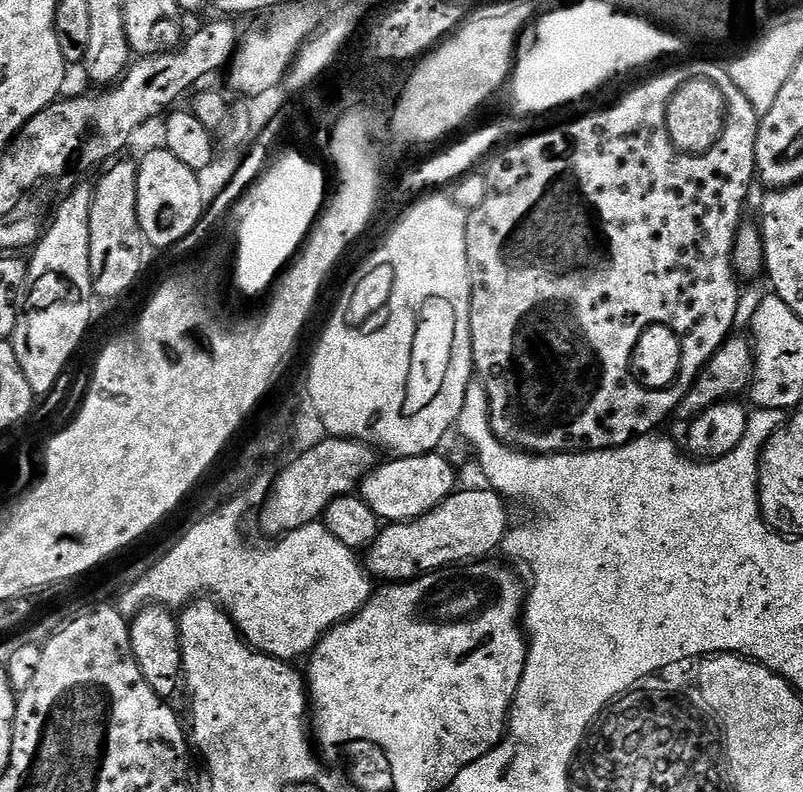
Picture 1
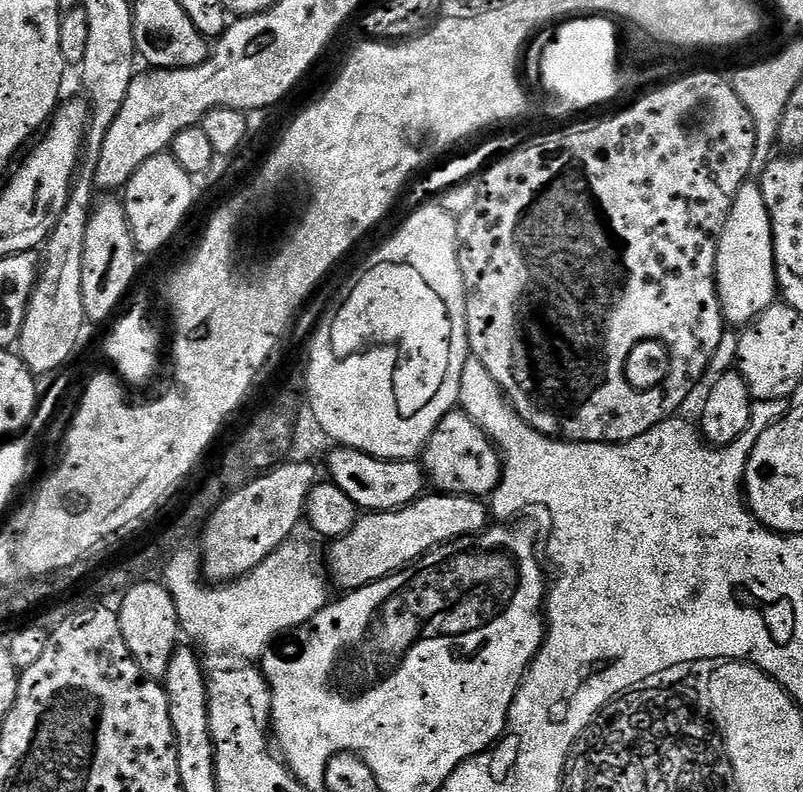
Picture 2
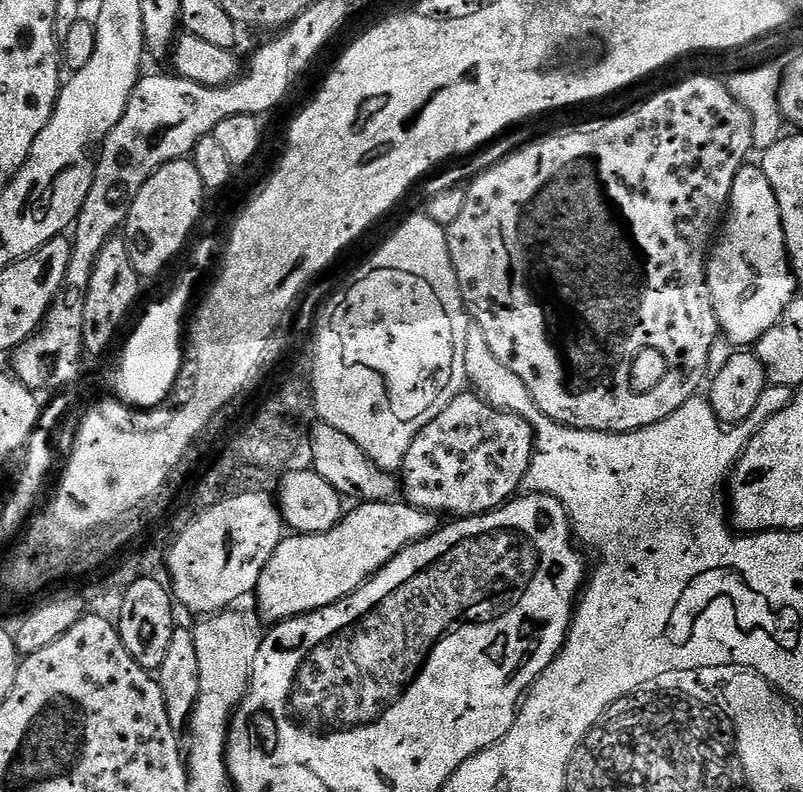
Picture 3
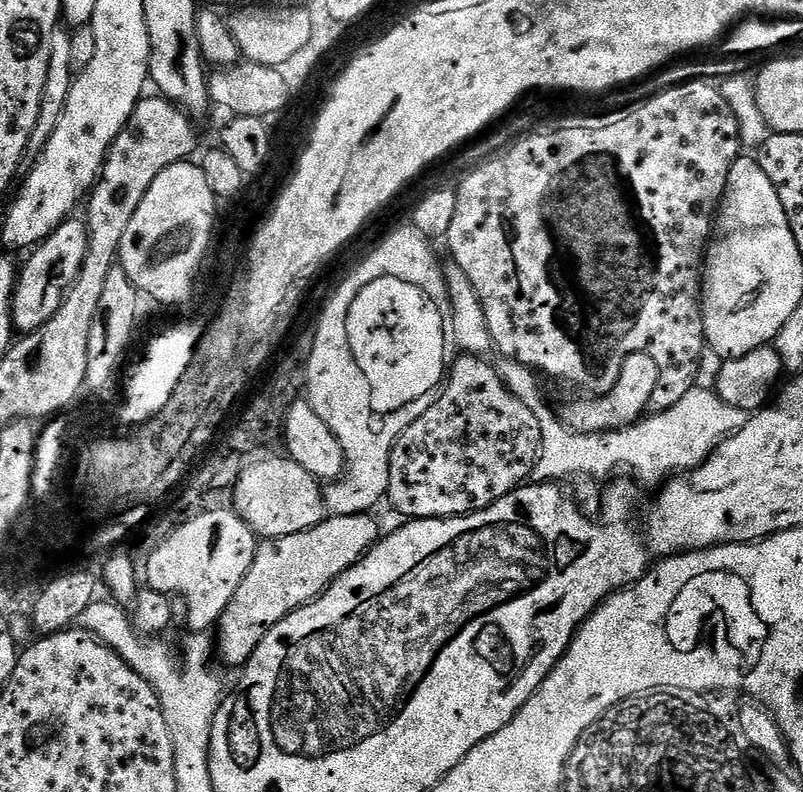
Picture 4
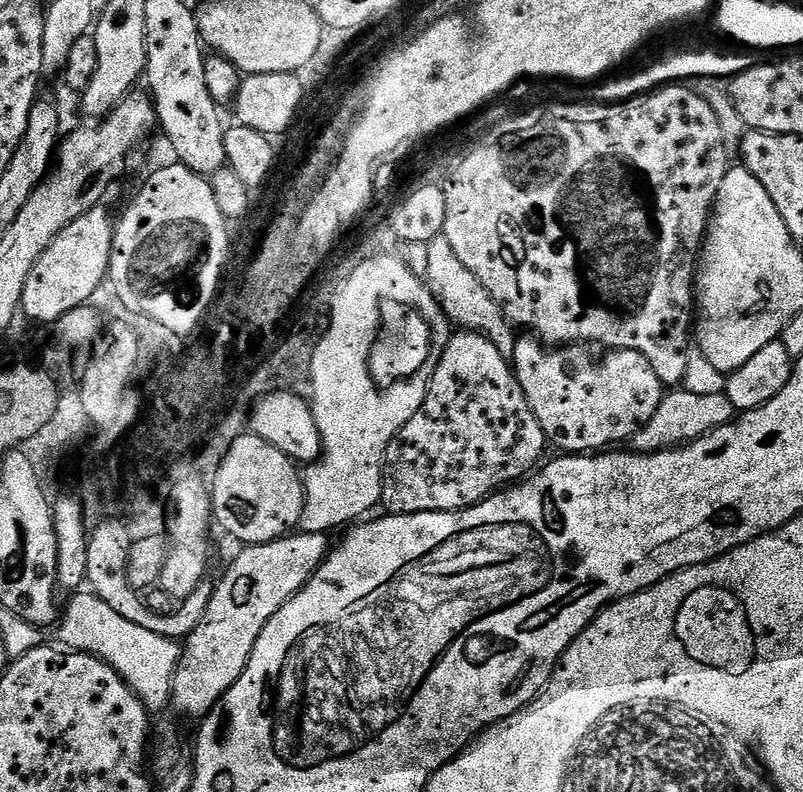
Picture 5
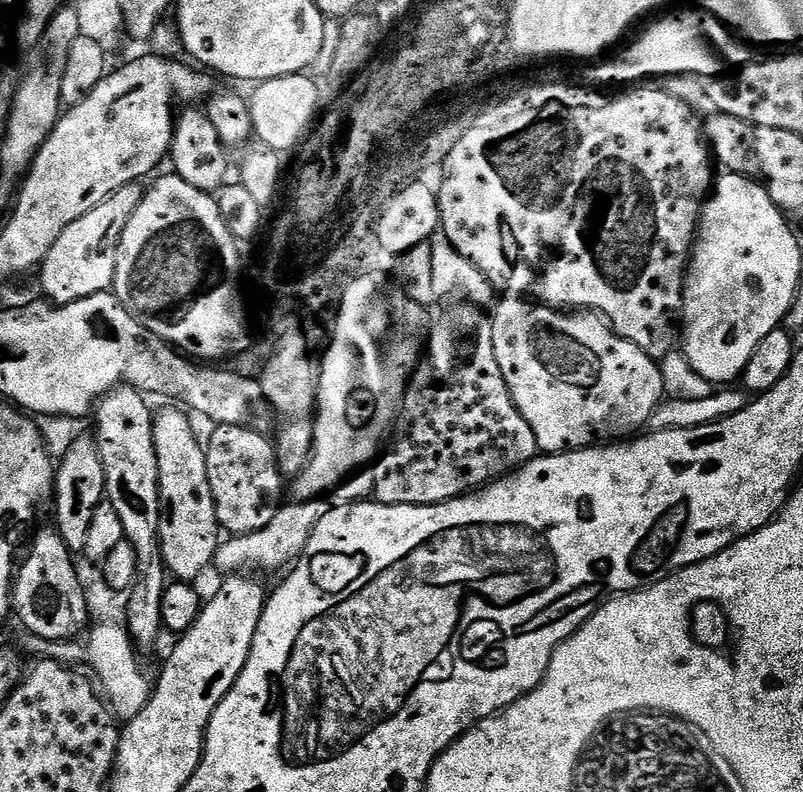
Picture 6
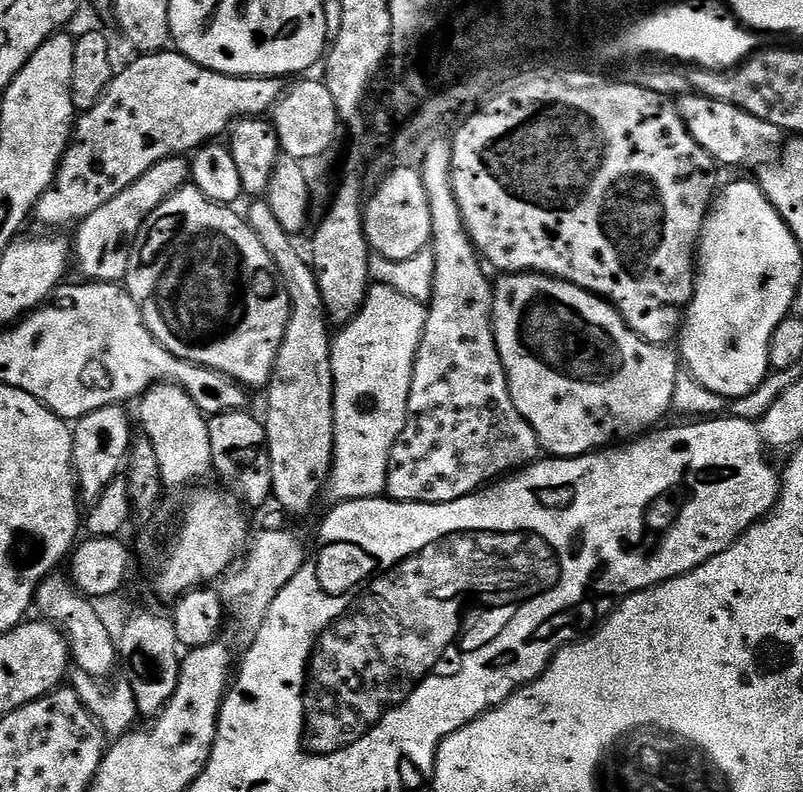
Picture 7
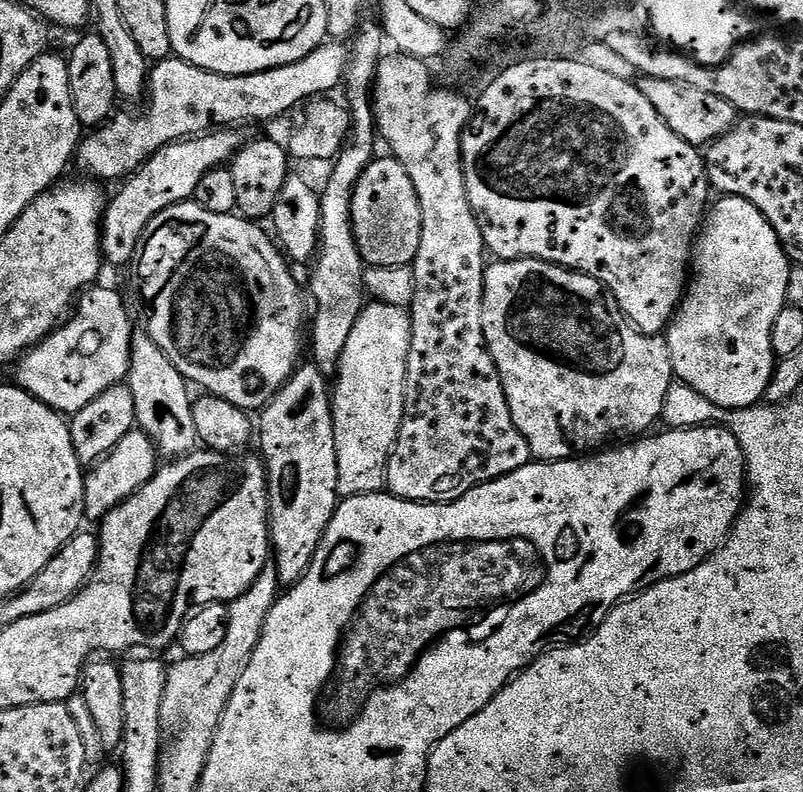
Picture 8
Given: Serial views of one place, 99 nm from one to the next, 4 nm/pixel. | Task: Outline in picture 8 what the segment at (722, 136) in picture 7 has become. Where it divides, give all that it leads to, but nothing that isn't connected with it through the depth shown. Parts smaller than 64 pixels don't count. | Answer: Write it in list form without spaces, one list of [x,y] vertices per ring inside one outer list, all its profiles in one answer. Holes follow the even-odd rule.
[[[645,78],[638,84],[640,93],[666,118],[666,126],[678,134],[686,142],[697,146],[707,146],[713,140],[726,135],[738,119],[736,107],[726,98],[718,98],[718,94],[706,94],[706,90],[698,90],[698,86],[683,84],[677,80],[663,80],[662,78]]]

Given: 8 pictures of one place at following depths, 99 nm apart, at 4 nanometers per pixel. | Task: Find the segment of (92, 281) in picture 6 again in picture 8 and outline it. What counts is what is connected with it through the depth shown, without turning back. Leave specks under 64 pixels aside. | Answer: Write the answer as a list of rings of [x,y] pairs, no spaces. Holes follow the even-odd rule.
[[[220,126],[199,136],[175,140],[159,148],[141,168],[123,181],[120,193],[107,201],[102,225],[102,256],[112,264],[133,263],[140,248],[140,237],[155,216],[175,204],[191,201],[198,190],[198,182],[210,170],[227,165],[242,147],[242,139],[235,127]]]

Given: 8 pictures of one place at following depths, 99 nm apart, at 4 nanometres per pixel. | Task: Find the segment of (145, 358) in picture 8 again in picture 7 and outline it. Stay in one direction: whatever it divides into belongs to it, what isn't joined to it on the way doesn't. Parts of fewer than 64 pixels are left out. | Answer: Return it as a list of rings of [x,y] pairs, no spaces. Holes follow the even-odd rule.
[[[155,384],[144,393],[139,404],[143,433],[157,455],[161,483],[165,487],[182,488],[211,473],[208,420],[187,392],[174,384]]]

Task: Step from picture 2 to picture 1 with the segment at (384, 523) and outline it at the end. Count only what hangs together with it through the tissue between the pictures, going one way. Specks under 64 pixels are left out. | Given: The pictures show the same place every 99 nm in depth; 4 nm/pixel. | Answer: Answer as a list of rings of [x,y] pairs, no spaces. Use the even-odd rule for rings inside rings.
[[[487,486],[457,490],[417,520],[388,522],[366,549],[366,568],[377,581],[403,582],[465,562],[480,562],[499,549],[510,527],[505,497]]]

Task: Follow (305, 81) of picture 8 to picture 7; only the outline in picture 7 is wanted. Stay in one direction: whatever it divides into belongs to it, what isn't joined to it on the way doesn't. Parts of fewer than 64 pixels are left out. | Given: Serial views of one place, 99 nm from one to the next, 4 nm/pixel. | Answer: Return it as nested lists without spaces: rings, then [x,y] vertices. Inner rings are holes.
[[[175,50],[140,54],[135,58],[133,64],[113,75],[98,103],[75,121],[72,139],[56,171],[56,180],[46,194],[42,194],[34,209],[34,220],[45,224],[48,227],[45,229],[64,230],[60,228],[85,220],[98,210],[98,206],[106,206],[114,194],[122,194],[130,182],[138,182],[150,166],[215,141],[245,117],[263,117],[271,113],[282,95],[281,81],[275,76],[227,76],[198,66]]]

